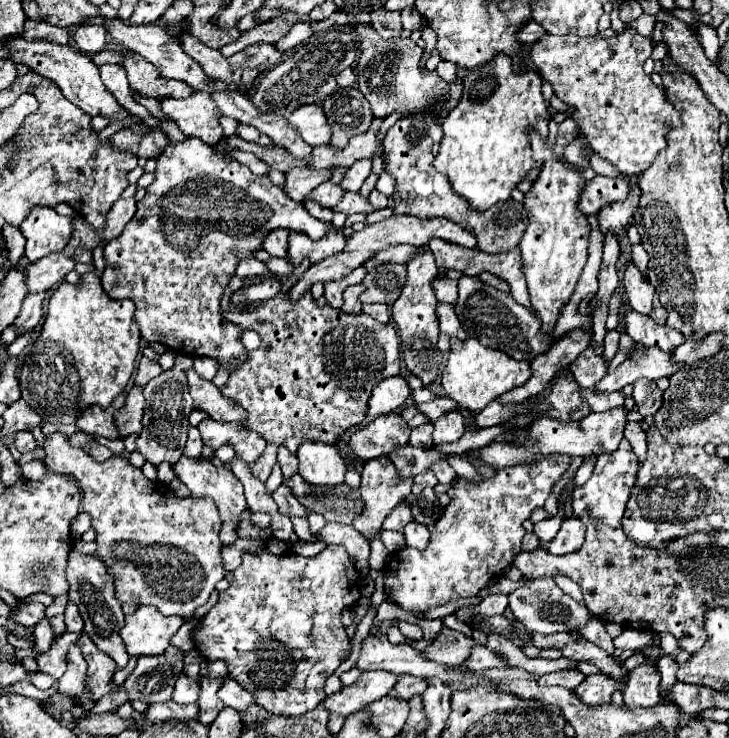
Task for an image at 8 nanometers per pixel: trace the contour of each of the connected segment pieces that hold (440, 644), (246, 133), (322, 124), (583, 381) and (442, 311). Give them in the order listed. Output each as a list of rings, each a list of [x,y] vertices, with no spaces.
[[[443,627],[443,631],[435,637],[435,641],[425,649],[425,655],[431,661],[439,661],[445,665],[461,665],[465,657],[469,657],[475,641],[465,637],[459,631]]]
[[[241,125],[237,127],[237,135],[245,141],[251,141],[251,143],[257,143],[257,145],[265,145],[265,147],[273,147],[273,141],[269,137],[265,137],[259,129],[255,127],[249,127],[249,125]]]
[[[301,105],[287,121],[311,147],[325,145],[331,139],[331,129],[321,105]]]
[[[587,347],[578,358],[569,365],[575,380],[583,388],[594,388],[606,375],[606,365],[595,353],[595,347]]]
[[[439,303],[437,305],[437,317],[439,317],[439,329],[443,335],[449,335],[449,337],[461,339],[461,341],[467,339],[467,333],[461,329],[461,323],[459,323],[455,311],[451,309],[451,305]]]

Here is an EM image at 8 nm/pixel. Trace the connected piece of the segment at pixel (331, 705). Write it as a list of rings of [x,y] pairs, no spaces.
[[[365,671],[357,683],[349,687],[341,687],[337,693],[325,697],[323,705],[329,713],[337,713],[347,717],[349,713],[355,713],[357,709],[365,707],[371,701],[381,699],[391,691],[395,685],[397,675],[385,673],[385,671]]]

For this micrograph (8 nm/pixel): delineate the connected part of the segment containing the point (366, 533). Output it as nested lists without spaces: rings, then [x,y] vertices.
[[[377,457],[377,459],[369,459],[363,467],[363,473],[361,473],[361,487],[359,487],[359,493],[361,493],[361,499],[363,499],[363,511],[361,515],[355,517],[355,521],[351,523],[353,529],[357,529],[359,533],[363,533],[363,537],[367,537],[369,541],[381,533],[381,523],[385,519],[385,515],[403,499],[407,499],[411,495],[411,485],[413,481],[411,479],[399,479],[393,463],[387,459],[387,457]]]

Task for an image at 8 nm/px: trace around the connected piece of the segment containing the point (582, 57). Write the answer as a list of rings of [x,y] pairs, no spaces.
[[[633,27],[607,39],[599,35],[577,37],[577,33],[573,31],[569,31],[567,35],[547,33],[541,41],[537,41],[531,47],[531,61],[535,63],[541,77],[553,85],[555,95],[561,101],[577,109],[575,121],[581,127],[581,131],[587,135],[593,151],[599,157],[613,163],[623,175],[629,173],[641,175],[653,163],[657,153],[665,149],[667,145],[665,131],[671,127],[681,127],[681,111],[667,101],[663,89],[659,89],[651,81],[651,77],[643,71],[643,63],[651,57],[651,49],[653,49],[651,41],[639,35]]]

